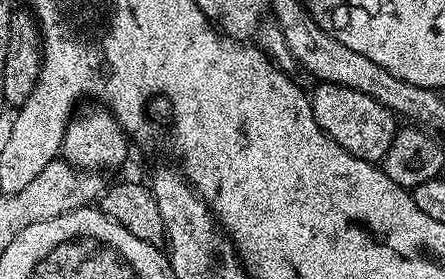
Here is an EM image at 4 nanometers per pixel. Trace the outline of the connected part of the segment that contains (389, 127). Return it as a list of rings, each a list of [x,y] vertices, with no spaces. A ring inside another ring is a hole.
[[[322,82],[310,89],[311,109],[317,126],[337,146],[344,148],[349,154],[353,154],[359,160],[372,162],[382,161],[385,150],[389,150],[389,142],[393,142],[397,131],[397,117],[390,112],[381,102],[369,98],[369,94],[361,94],[361,90],[351,90],[349,86],[337,86]],[[396,123],[396,124],[395,124]]]

